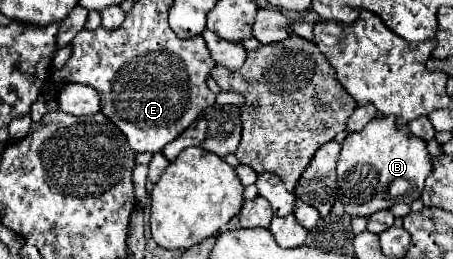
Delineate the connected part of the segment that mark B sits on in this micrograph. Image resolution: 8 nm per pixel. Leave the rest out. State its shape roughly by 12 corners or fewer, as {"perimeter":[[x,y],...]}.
{"perimeter":[[375,118],[347,134],[337,198],[349,216],[411,204],[425,140]]}

